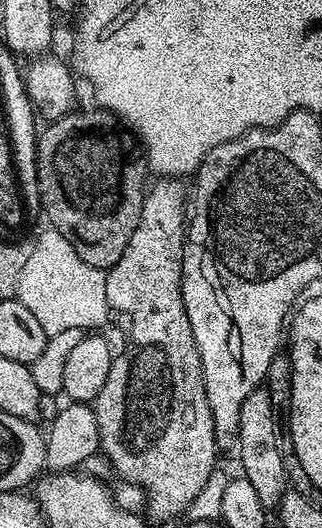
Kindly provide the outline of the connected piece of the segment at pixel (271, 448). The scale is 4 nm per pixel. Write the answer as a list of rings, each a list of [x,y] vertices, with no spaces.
[[[265,388],[254,389],[242,402],[240,408],[240,428],[236,435],[238,454],[242,457],[241,473],[256,488],[256,496],[268,508],[277,507],[282,500],[286,486],[286,462],[278,447],[278,414],[274,402]]]

